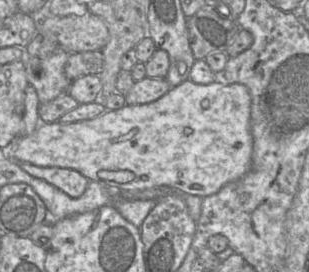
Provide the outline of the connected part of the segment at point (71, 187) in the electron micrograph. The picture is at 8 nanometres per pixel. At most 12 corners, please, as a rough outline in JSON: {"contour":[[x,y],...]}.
{"contour":[[17,161],[29,175],[72,198],[81,197],[90,180],[80,172]]}

